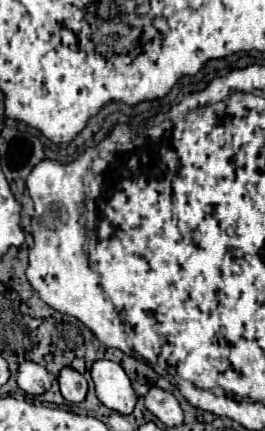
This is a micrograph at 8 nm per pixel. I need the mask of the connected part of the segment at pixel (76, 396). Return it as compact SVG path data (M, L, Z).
M64 367L64 369L58 373L58 385L60 385L60 393L62 393L64 399L70 401L70 403L80 403L80 401L84 401L86 391L88 391L86 379L84 379L78 371L74 371L72 367Z

